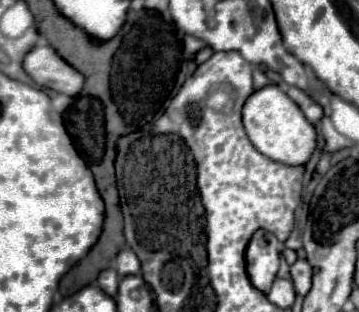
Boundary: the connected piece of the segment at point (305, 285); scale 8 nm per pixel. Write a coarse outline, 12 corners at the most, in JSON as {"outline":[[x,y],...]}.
{"outline":[[297,260],[291,266],[295,292],[305,296],[311,288],[311,264]]}

